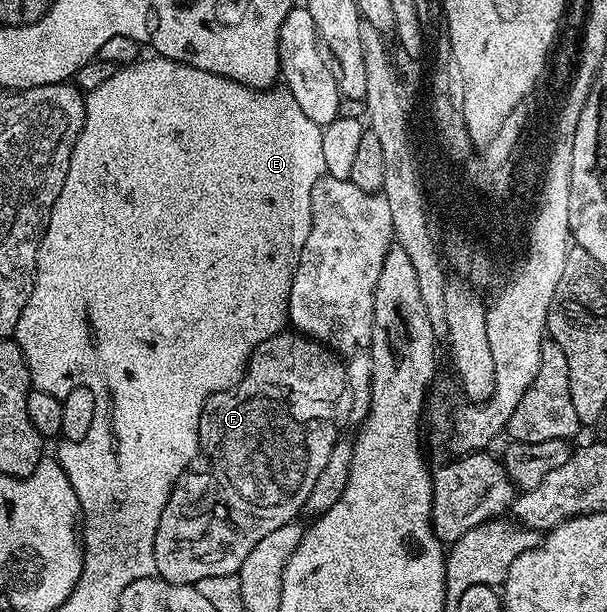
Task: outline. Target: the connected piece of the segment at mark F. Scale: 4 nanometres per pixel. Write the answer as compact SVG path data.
M280 333L269 337L269 341L261 341L257 349L247 362L247 370L242 379L229 391L219 391L209 396L203 406L203 412L199 418L199 446L206 451L223 451L223 459L215 459L211 463L211 475L215 478L215 488L212 489L210 499L207 495L191 495L187 499L188 511L179 511L178 494L171 494L167 498L165 509L161 513L161 521L157 525L155 534L155 575L170 583L190 583L197 585L205 577L225 577L226 575L238 575L241 565L245 565L245 557L253 553L253 549L264 537L269 537L273 529L281 529L285 524L292 522L303 510L303 503L313 492L313 485L321 474L321 469L329 458L330 450L338 438L339 432L339 402L343 399L343 393L348 390L346 381L345 363L340 356L336 355L322 343L316 343L308 339L306 335L298 333Z

